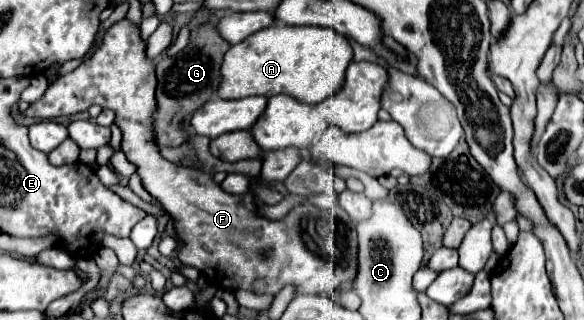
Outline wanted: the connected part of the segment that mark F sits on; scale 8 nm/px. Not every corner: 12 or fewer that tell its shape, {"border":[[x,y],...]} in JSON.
{"border":[[122,19],[24,115],[116,111],[122,151],[208,285],[272,297],[358,275],[356,221],[160,157],[154,61]]}

